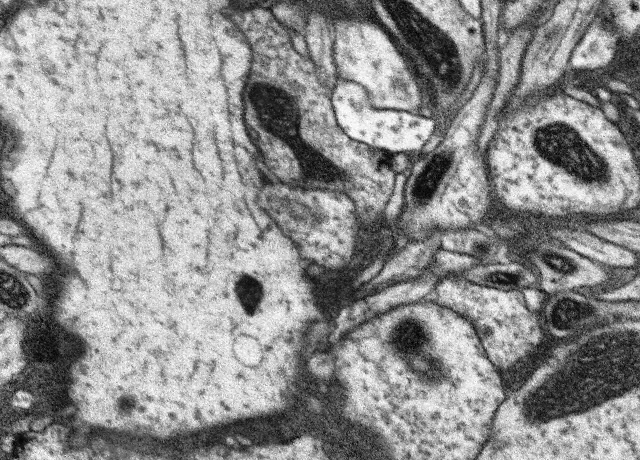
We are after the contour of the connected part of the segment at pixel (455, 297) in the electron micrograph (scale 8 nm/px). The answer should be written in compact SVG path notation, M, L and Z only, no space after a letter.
M459 275L443 277L434 285L433 301L435 304L447 306L471 323L487 359L493 365L499 365L499 369L509 369L515 361L527 357L543 343L545 329L541 325L543 321L539 317L539 312L527 309L527 303L523 301L523 295L519 290L494 289L490 286L476 285L462 278Z

